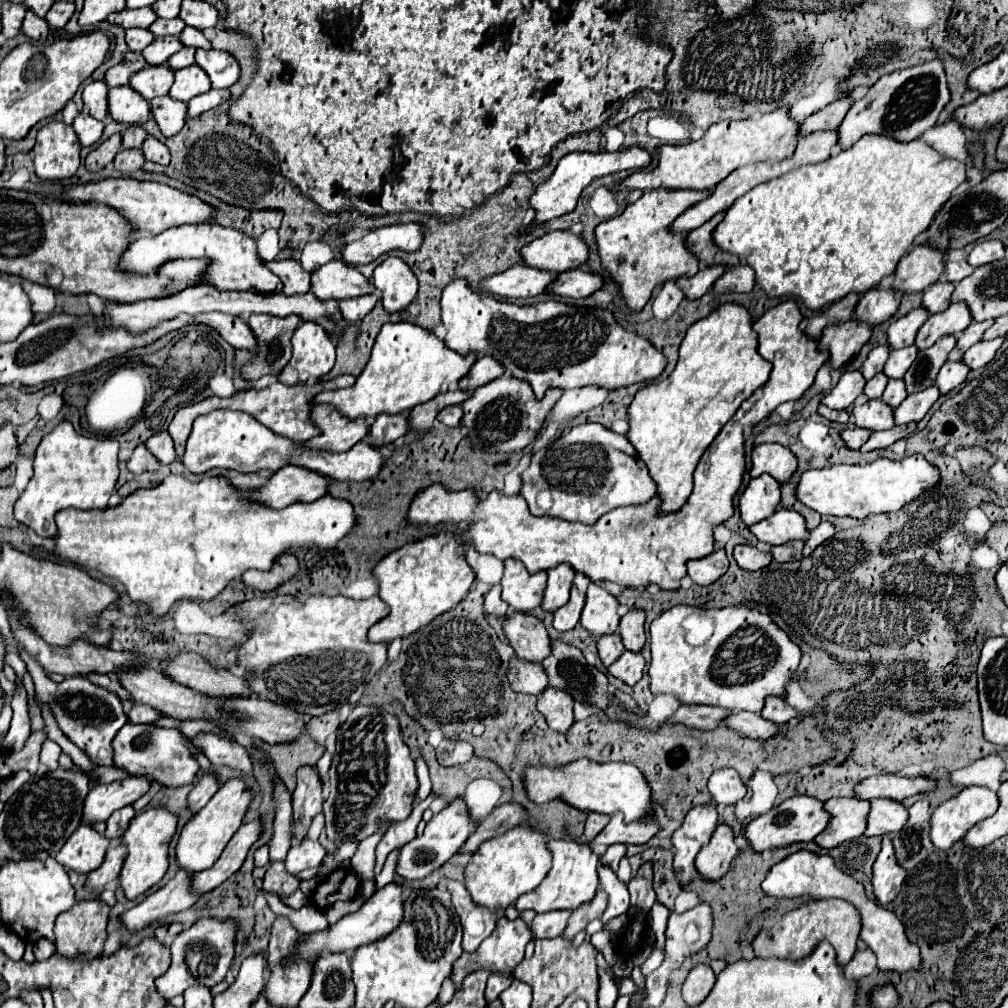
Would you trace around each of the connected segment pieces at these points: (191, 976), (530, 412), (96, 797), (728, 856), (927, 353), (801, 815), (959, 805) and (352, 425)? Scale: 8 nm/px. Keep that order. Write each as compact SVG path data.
M200 918L192 928L180 932L170 946L172 950L172 964L164 976L156 980L156 988L160 996L172 1000L178 994L184 994L190 986L206 986L212 988L224 980L228 968L232 966L234 958L234 936L236 924L234 922L216 922L214 918Z
M502 376L474 390L474 394L462 404L464 408L462 426L468 430L468 438L472 440L472 444L480 446L480 450L500 450L500 452L522 450L536 438L538 430L542 428L546 416L560 400L560 396L562 390L552 388L538 402L528 382L512 376Z
M132 776L114 780L110 784L96 784L84 802L82 822L104 822L112 812L142 798L150 790L150 782L152 778L148 776Z
M720 824L716 826L716 832L710 838L710 842L696 854L694 866L702 880L714 882L720 880L730 870L730 862L734 860L736 854L738 854L738 846L734 842L732 828Z
M944 336L940 338L934 346L922 350L914 364L908 368L906 376L904 376L904 382L906 382L906 392L912 394L912 392L920 392L920 390L926 390L928 386L934 384L936 376L938 376L938 370L942 368L942 364L946 362L952 346L956 346L956 338L954 336Z
M792 796L792 798L784 800L780 806L772 808L770 812L750 820L748 826L744 828L744 836L750 844L750 848L756 854L762 854L762 852L768 852L774 848L790 846L794 842L810 842L826 826L828 826L828 812L824 810L824 804L820 804L820 800L810 798L810 796Z
M970 786L960 794L952 796L940 804L932 814L930 838L938 850L948 850L954 842L964 838L964 834L980 820L992 816L998 808L996 792Z
M330 404L314 406L312 420L322 430L322 434L304 442L302 446L320 446L322 450L346 452L354 444L362 442L370 432L370 420L346 418Z

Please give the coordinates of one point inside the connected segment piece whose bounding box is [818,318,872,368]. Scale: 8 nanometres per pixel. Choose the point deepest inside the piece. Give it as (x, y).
(844, 341)

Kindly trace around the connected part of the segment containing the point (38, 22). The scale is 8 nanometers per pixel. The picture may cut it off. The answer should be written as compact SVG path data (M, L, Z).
M28 10L26 18L24 18L24 24L22 24L22 32L32 40L44 42L46 36L48 36L48 24L44 22L44 18L36 18L36 14L32 14Z

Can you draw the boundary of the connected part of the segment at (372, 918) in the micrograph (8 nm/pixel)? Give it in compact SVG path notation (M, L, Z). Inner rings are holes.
M400 880L390 882L388 886L376 890L366 902L364 906L354 912L344 916L342 920L338 920L334 926L328 928L328 932L316 932L306 936L300 946L298 952L306 958L308 954L334 954L334 952L344 952L349 959L351 959L358 946L364 946L368 942L374 942L378 938L384 938L386 934L390 934L392 930L396 930L404 918L404 898L402 898L402 884Z

